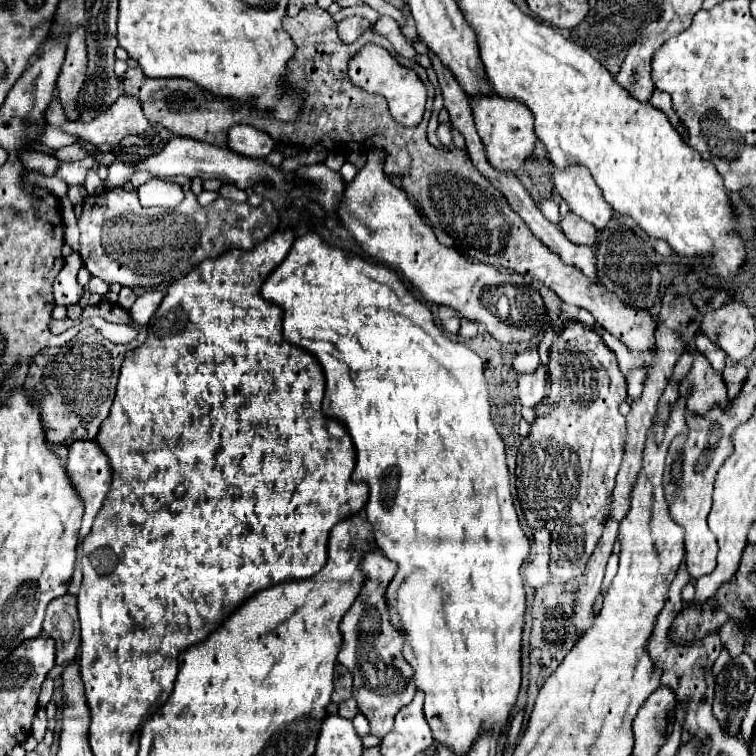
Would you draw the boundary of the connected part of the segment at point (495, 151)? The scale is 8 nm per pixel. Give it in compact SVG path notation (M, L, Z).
M481 97L471 101L477 133L485 145L487 161L497 171L519 171L531 157L537 143L533 129L533 115L517 101L505 101L501 97Z

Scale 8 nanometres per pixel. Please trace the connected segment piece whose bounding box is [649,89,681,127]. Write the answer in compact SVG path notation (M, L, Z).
M655 89L649 103L651 103L653 107L661 109L661 111L669 117L669 123L671 123L673 127L679 127L679 125L681 125L681 121L677 119L677 115L675 115L675 111L673 111L673 107L671 107L671 97L669 97L669 93L663 93L663 91Z

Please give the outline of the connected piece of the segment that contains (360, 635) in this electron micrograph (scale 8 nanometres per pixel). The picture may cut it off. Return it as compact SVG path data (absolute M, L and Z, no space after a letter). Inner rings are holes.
M375 551L365 553L361 567L369 579L363 585L363 591L353 603L353 607L341 619L339 631L343 635L343 645L337 661L351 671L353 697L359 705L359 711L369 719L371 735L381 739L393 729L397 711L411 703L417 685L413 685L413 669L409 669L409 663L403 657L403 633L397 633L391 623L389 609L385 607L385 589L395 577L397 565L393 565L393 561L389 561L381 551ZM371 593L381 593L381 597L375 597ZM377 655L385 663L377 663Z

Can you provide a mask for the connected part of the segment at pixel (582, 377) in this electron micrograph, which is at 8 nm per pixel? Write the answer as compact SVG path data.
M569 323L555 339L549 359L551 395L545 403L535 407L537 421L531 425L527 439L521 439L517 455L517 495L527 523L533 529L551 531L551 561L549 569L559 581L569 581L585 571L585 563L591 557L597 541L601 539L605 521L609 517L611 493L615 487L615 475L621 465L625 447L625 417L617 411L617 405L625 401L627 387L625 377L617 367L615 353L605 347L595 331L581 323Z

